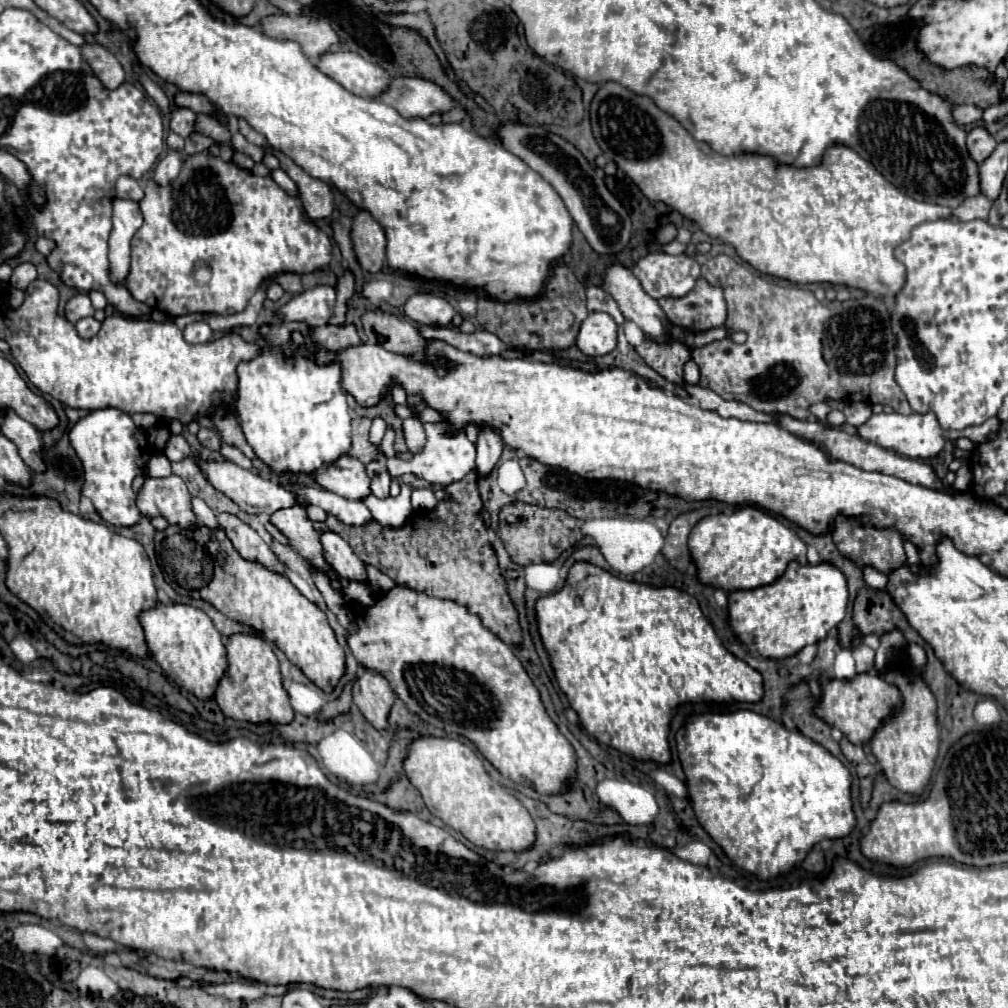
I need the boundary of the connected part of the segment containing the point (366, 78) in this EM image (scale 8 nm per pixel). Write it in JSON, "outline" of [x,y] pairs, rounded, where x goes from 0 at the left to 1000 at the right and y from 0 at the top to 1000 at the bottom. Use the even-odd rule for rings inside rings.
{"outline":[[[325,51],[315,59],[313,64],[327,78],[335,80],[341,88],[357,96],[373,96],[389,78],[377,64],[363,61],[351,51]]]}

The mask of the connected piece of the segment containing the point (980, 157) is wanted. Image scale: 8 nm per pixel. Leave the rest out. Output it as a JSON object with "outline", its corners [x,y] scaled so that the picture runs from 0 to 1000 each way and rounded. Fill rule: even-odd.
{"outline":[[[968,126],[960,132],[960,138],[958,138],[958,146],[960,146],[960,152],[962,156],[966,156],[966,160],[970,160],[970,164],[974,160],[978,160],[978,156],[982,156],[982,152],[988,148],[988,140],[986,136],[974,128],[974,126]]]}

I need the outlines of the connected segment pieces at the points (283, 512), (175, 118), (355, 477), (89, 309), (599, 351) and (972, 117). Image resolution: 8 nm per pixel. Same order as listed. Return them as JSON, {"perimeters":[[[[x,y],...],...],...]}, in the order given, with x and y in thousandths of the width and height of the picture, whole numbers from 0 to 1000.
{"perimeters":[[[[290,501],[288,505],[276,505],[268,511],[268,519],[274,521],[288,537],[288,541],[317,566],[325,564],[319,551],[319,541],[315,537],[315,527],[310,523],[300,501]]],[[[175,108],[169,114],[169,128],[181,136],[187,136],[190,132],[194,112],[188,108]]],[[[345,451],[335,453],[331,461],[319,461],[319,465],[313,465],[308,473],[317,483],[343,495],[359,495],[367,489],[367,475],[363,473],[361,461]]],[[[77,291],[65,301],[65,316],[71,320],[75,320],[81,314],[89,314],[89,313],[93,313],[93,305],[91,305],[87,291]]],[[[585,311],[575,322],[571,344],[583,354],[601,352],[611,344],[611,326],[613,322],[603,311]]],[[[950,104],[950,106],[946,106],[944,116],[946,116],[946,122],[954,126],[954,124],[970,120],[974,116],[974,108],[964,106],[964,104]]]]}

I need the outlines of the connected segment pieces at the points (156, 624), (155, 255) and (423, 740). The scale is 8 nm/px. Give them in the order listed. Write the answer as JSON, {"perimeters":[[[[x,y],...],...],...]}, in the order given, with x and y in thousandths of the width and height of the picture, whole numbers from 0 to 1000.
{"perimeters":[[[[175,596],[157,598],[139,608],[139,620],[145,630],[147,646],[163,668],[167,668],[179,682],[192,688],[196,693],[206,693],[212,689],[216,674],[224,666],[224,646],[220,640],[220,630],[200,604]]],[[[200,150],[200,152],[192,152],[192,154],[185,156],[177,178],[171,180],[169,184],[157,184],[153,178],[149,178],[143,188],[143,197],[139,199],[139,207],[143,213],[143,223],[137,227],[137,231],[133,233],[133,239],[131,239],[131,261],[129,261],[129,271],[125,275],[125,285],[133,297],[149,303],[151,307],[157,307],[157,309],[169,313],[169,314],[177,314],[177,313],[185,313],[185,311],[192,311],[192,309],[216,311],[216,313],[238,311],[244,305],[246,297],[252,293],[258,279],[262,279],[264,275],[270,275],[274,271],[286,271],[286,269],[296,271],[296,273],[310,271],[313,267],[323,265],[329,255],[329,241],[327,241],[325,233],[306,217],[298,195],[286,193],[282,188],[278,188],[270,180],[270,176],[256,176],[250,170],[244,170],[232,162],[220,160],[218,156],[210,154],[208,150]]],[[[429,729],[411,733],[405,737],[401,767],[417,785],[427,807],[456,824],[470,838],[488,844],[520,844],[530,836],[530,814],[524,803],[482,767],[478,755],[458,735]]]]}

